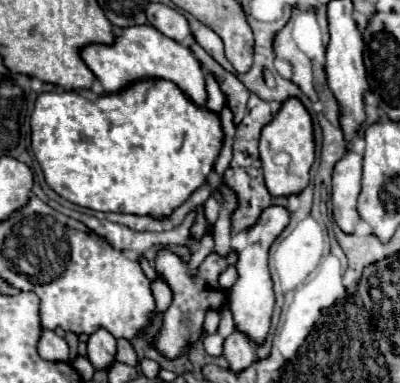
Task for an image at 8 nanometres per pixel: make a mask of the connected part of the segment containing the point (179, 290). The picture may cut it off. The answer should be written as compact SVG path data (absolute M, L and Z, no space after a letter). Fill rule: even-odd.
M159 252L157 256L157 270L161 274L161 278L171 286L173 290L173 302L167 308L165 316L163 316L163 328L159 332L159 336L155 338L155 346L159 348L159 352L167 358L177 358L191 342L195 342L203 330L203 314L207 308L215 308L219 310L223 306L223 302L227 300L227 290L221 288L217 284L219 274L229 266L235 264L237 256L229 256L229 258L221 258L217 254L209 254L203 264L199 266L199 274L197 278L191 278L187 272L187 264L181 262L179 256L175 256L173 252Z

